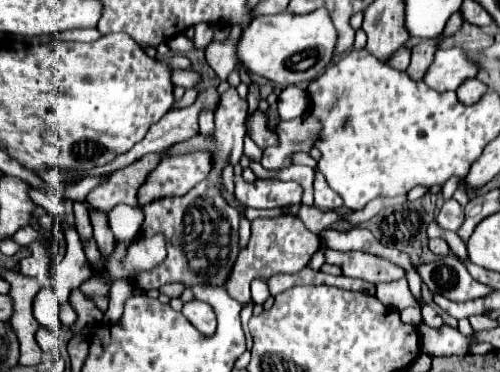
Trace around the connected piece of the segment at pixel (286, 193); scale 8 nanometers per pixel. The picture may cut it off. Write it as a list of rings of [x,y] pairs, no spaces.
[[[241,175],[233,177],[235,195],[245,207],[265,209],[265,207],[281,207],[287,209],[295,203],[301,203],[303,187],[295,181],[279,181],[279,179],[255,179],[255,183],[247,183]]]

